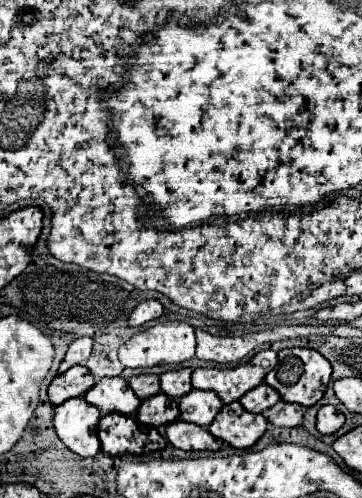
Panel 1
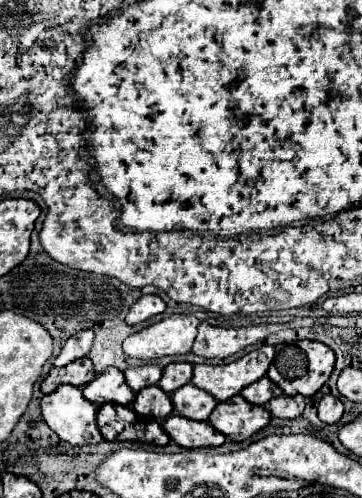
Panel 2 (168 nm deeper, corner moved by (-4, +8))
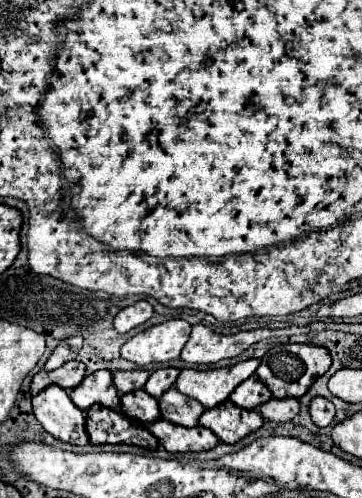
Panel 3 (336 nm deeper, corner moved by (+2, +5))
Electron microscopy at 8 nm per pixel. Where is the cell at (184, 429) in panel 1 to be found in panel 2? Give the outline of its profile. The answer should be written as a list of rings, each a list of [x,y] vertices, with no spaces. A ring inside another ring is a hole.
[[[171,414],[163,420],[163,430],[169,434],[169,438],[179,444],[181,448],[203,448],[203,446],[221,446],[225,442],[225,436],[221,432],[215,432],[209,422],[195,422],[185,420],[179,414]]]

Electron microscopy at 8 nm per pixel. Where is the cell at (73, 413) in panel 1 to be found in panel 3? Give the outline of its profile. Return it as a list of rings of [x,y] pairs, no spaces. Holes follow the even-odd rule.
[[[49,385],[33,397],[33,413],[47,433],[71,445],[87,445],[85,413],[71,401],[65,389]]]

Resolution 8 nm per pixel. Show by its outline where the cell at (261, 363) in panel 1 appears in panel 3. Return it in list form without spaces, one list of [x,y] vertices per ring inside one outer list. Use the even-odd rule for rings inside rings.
[[[247,359],[223,369],[207,369],[207,371],[183,369],[181,375],[177,377],[175,387],[181,393],[197,399],[203,407],[211,409],[229,399],[235,387],[241,385],[245,379],[249,379],[257,367],[259,359]]]

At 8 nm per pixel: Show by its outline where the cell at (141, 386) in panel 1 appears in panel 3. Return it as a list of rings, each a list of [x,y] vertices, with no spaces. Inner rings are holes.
[[[137,369],[137,371],[115,371],[113,373],[113,383],[115,383],[117,391],[121,395],[125,395],[125,393],[131,393],[135,389],[141,389],[147,383],[149,375],[151,373],[145,371],[145,369]]]

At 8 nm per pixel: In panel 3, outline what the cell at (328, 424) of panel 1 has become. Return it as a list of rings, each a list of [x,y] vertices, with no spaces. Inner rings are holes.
[[[313,397],[311,405],[309,405],[309,413],[317,427],[327,427],[335,417],[335,407],[325,397]]]

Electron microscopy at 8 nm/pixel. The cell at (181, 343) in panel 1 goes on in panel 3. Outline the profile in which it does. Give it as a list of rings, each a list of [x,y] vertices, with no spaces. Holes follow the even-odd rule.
[[[169,319],[131,337],[121,347],[121,357],[137,365],[177,359],[189,341],[191,325],[183,319]]]

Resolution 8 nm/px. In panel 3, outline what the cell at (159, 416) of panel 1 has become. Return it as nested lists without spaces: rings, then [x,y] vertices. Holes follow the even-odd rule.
[[[143,389],[121,397],[121,411],[133,419],[143,421],[143,423],[153,423],[153,421],[161,419],[157,399],[147,395],[147,391],[143,391]]]

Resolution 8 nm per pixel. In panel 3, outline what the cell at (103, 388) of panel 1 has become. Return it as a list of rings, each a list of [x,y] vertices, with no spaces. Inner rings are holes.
[[[95,371],[87,375],[81,385],[71,391],[71,399],[79,409],[89,409],[91,405],[103,405],[115,409],[119,405],[119,393],[113,387],[109,371]]]

